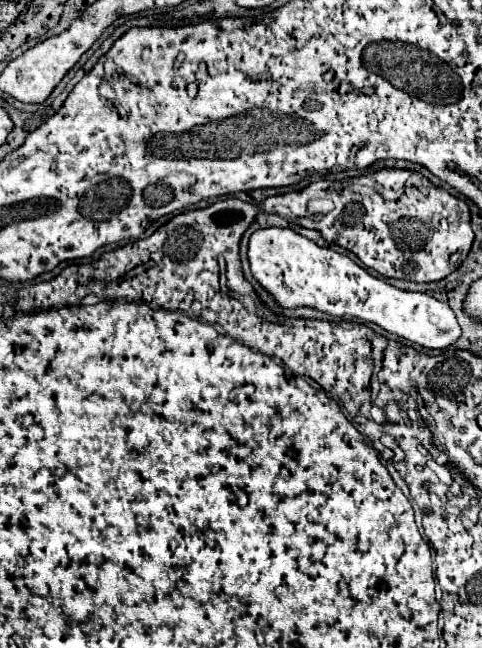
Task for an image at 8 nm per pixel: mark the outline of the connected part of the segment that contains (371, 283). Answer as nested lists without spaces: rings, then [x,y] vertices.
[[[263,228],[251,234],[249,240],[249,262],[251,262],[251,272],[255,280],[269,290],[275,300],[279,302],[281,308],[297,308],[297,306],[309,306],[333,316],[353,316],[363,322],[373,322],[381,326],[383,330],[397,334],[405,340],[411,340],[419,346],[427,346],[429,350],[443,350],[451,346],[459,336],[461,336],[461,326],[445,302],[437,302],[433,296],[423,294],[423,292],[405,292],[399,290],[385,280],[379,280],[361,266],[357,266],[351,258],[331,250],[331,248],[321,248],[315,242],[307,240],[305,236],[293,232],[291,228]]]

